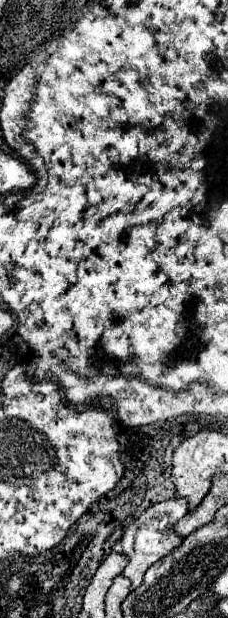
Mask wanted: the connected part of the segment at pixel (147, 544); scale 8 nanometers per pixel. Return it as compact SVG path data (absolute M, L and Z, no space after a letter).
M176 497L176 499L168 499L168 501L148 507L132 525L126 527L124 537L122 537L122 553L126 553L130 561L126 569L122 571L122 575L132 581L132 591L142 583L142 577L150 565L154 565L158 559L168 555L172 549L176 549L182 543L182 537L176 533L174 525L186 513L188 513L188 499Z

